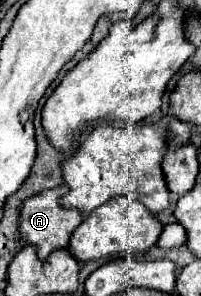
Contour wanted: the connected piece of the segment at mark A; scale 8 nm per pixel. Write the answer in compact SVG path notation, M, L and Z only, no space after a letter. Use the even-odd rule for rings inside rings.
M59 185L55 189L45 189L29 199L25 199L25 203L21 203L19 209L19 235L23 243L29 243L37 249L37 257L39 259L47 259L49 251L55 249L65 249L69 243L71 233L79 227L79 223L83 221L83 215L77 213L75 209L65 209L61 207L61 197L65 195L65 185Z

